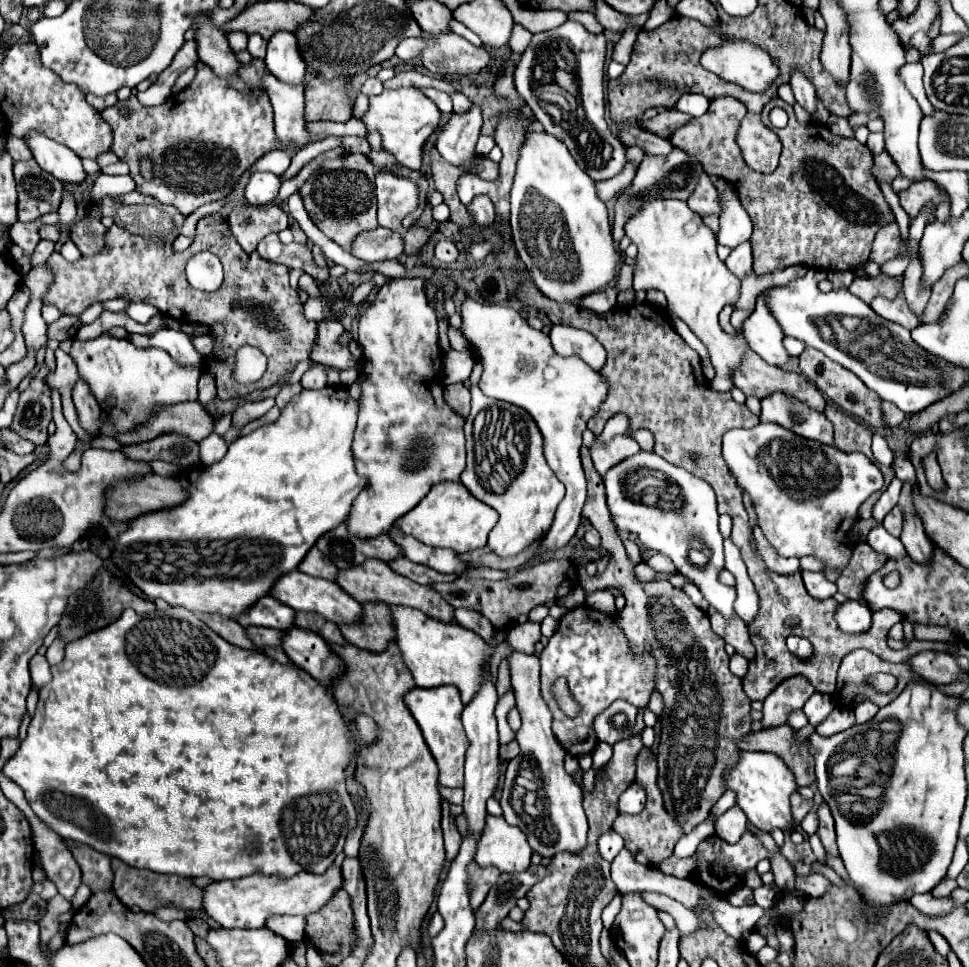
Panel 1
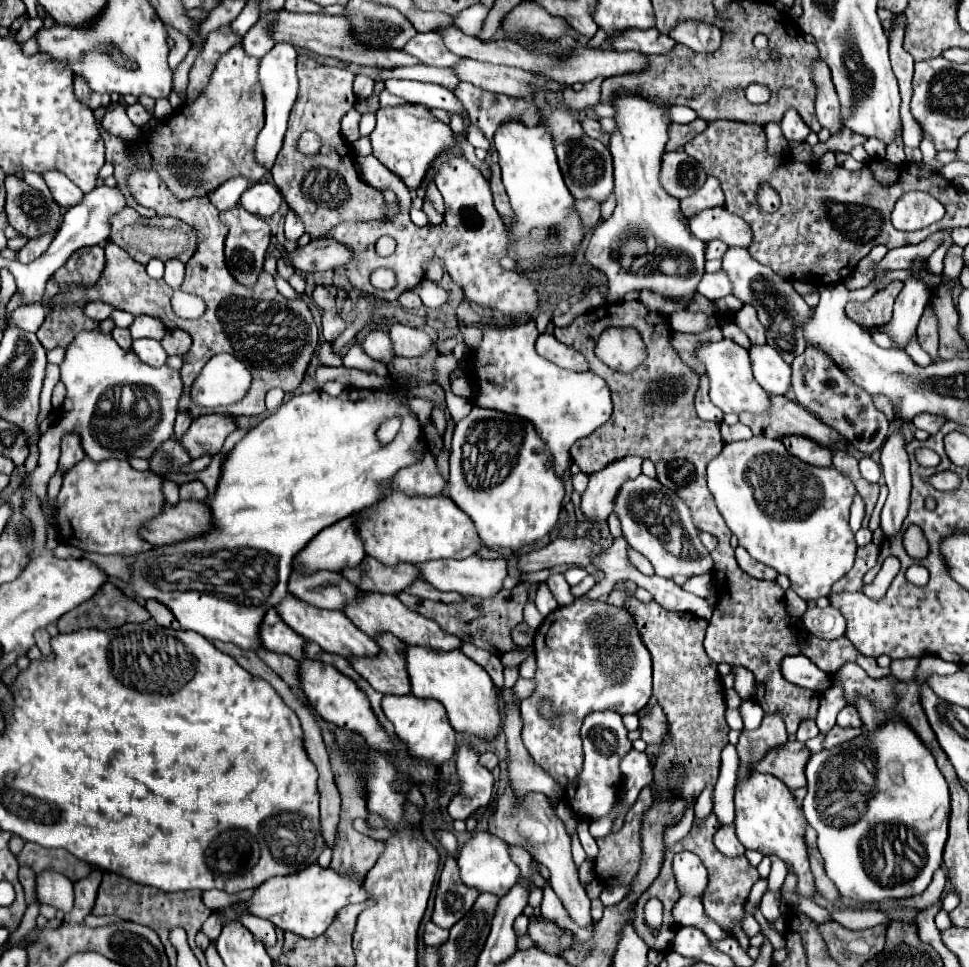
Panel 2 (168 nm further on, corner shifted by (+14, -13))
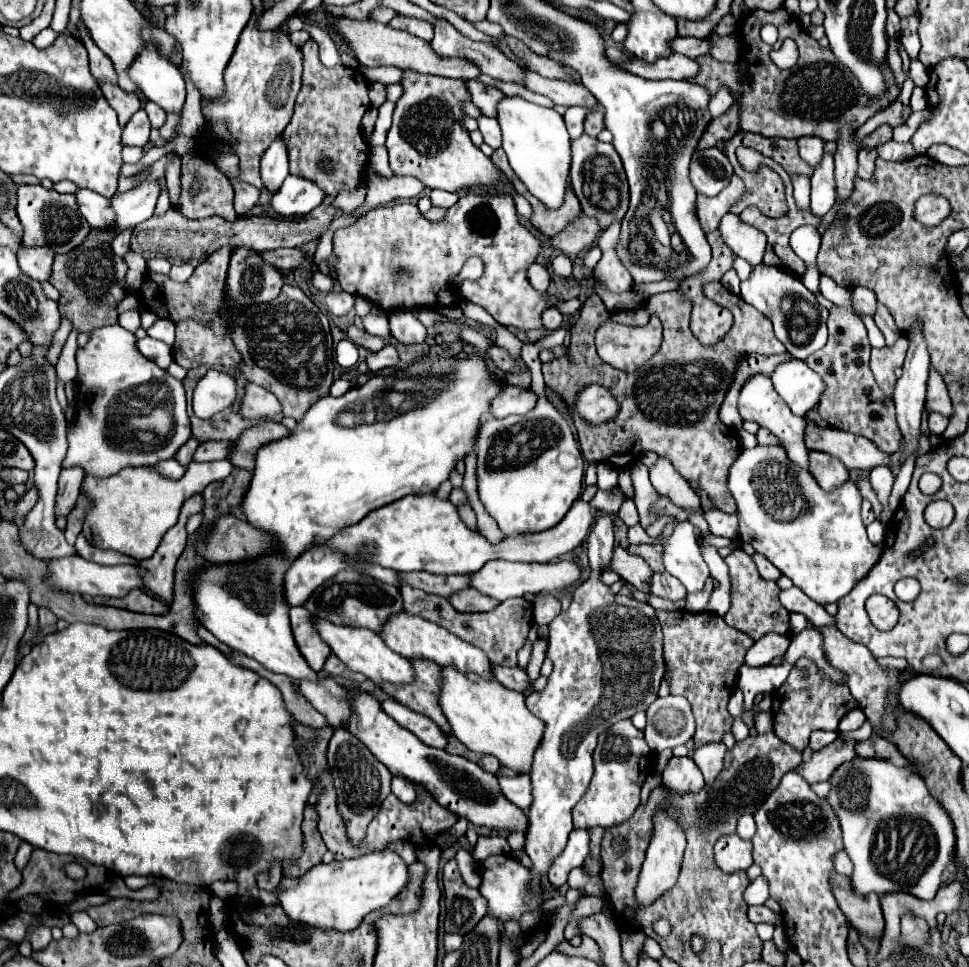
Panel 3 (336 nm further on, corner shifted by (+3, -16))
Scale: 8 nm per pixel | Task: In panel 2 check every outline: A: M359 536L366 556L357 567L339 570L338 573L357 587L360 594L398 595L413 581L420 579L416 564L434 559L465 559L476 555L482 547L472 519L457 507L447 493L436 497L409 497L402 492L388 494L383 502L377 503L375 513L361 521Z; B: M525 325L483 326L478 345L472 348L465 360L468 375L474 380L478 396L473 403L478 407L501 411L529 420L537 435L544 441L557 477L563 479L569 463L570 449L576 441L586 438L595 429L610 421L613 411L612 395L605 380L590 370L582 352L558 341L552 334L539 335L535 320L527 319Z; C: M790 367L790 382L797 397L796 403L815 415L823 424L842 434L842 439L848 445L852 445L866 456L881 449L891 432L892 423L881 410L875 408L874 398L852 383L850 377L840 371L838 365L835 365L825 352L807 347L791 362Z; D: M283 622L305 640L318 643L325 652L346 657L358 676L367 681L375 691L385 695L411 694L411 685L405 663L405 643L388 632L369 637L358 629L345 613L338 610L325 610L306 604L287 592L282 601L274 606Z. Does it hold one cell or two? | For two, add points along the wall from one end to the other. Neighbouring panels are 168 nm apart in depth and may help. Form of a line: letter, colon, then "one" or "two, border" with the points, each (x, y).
A: two, border (366, 555), (373, 556), (380, 562), (389, 565), (401, 561), (415, 564)
B: two, border (539, 335), (535, 340), (534, 349), (541, 356), (570, 370), (578, 372), (589, 370)
C: one
D: two, border (372, 638), (378, 651), (374, 655), (353, 655), (348, 658)

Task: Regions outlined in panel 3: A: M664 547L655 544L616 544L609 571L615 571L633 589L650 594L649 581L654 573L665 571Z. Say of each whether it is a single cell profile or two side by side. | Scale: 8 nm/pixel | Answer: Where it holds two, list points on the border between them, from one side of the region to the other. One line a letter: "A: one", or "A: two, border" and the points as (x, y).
A: two, border (624, 544), (623, 546), (626, 550), (639, 555), (655, 572)

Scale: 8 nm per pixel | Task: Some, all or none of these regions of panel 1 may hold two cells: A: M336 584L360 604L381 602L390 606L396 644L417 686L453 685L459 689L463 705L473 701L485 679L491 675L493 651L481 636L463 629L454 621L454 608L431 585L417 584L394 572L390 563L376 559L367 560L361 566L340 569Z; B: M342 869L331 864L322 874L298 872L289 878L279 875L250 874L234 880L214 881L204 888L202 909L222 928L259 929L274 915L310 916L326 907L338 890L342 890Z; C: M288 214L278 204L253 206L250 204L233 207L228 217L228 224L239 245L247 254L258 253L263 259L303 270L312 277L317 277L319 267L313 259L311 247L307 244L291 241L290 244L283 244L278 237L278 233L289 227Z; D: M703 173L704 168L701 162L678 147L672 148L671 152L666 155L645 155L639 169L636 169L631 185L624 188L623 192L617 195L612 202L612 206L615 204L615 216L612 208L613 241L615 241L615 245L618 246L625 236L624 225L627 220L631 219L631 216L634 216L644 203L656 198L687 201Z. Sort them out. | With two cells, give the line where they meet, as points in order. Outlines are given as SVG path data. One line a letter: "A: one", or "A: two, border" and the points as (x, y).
A: two, border (390, 607), (392, 605), (403, 605), (418, 609), (435, 619), (445, 622), (453, 621)
B: one
C: two, border (277, 233), (269, 233), (257, 245), (256, 252)
D: one

